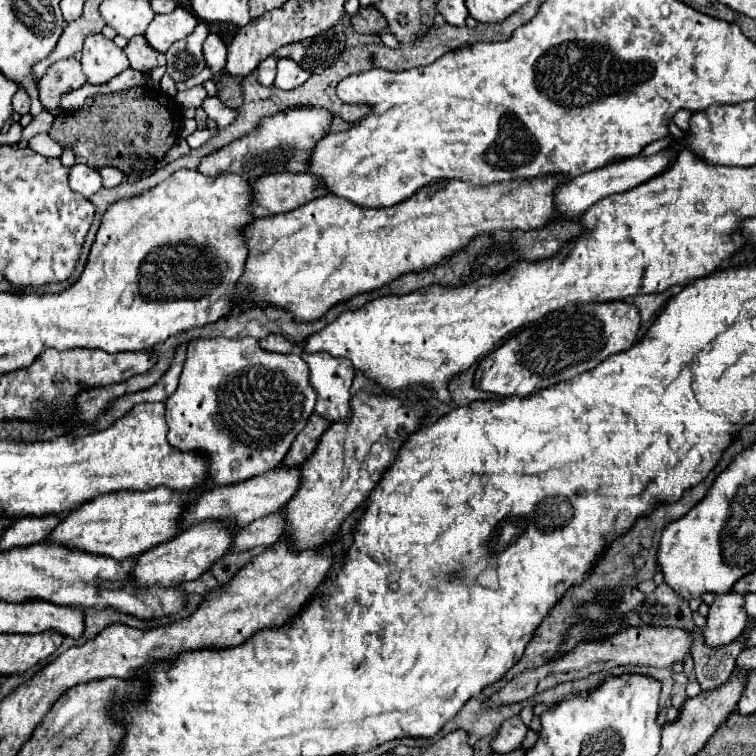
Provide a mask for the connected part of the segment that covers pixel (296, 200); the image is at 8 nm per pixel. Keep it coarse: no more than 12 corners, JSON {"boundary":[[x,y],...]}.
{"boundary":[[311,173],[255,179],[255,217],[287,213],[329,193]]}

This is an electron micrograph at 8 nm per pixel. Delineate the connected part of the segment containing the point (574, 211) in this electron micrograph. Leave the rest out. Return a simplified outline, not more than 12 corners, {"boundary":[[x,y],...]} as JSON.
{"boundary":[[667,149],[559,185],[555,207],[577,219],[593,203],[657,177]]}

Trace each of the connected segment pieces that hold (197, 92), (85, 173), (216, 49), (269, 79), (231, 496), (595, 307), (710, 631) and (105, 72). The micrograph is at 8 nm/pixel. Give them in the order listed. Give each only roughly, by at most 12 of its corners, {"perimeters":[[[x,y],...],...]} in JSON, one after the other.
{"perimeters":[[[203,85],[177,93],[175,101],[187,107],[201,107],[207,97]],[[77,163],[69,169],[69,187],[83,197],[101,189],[97,169]],[[209,33],[203,43],[207,67],[219,75],[227,47],[221,37]],[[275,57],[259,63],[257,77],[261,85],[275,81]],[[299,467],[201,491],[181,527],[227,519],[239,527],[281,511]],[[627,301],[567,305],[479,361],[475,387],[531,395],[637,341]],[[715,595],[703,627],[705,643],[735,641],[749,617],[743,595]],[[101,33],[87,37],[81,63],[91,85],[129,67],[125,51]]]}

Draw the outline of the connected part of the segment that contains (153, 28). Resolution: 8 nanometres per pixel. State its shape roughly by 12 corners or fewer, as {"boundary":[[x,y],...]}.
{"boundary":[[183,7],[155,15],[145,31],[153,49],[165,53],[191,35],[197,17]]}

